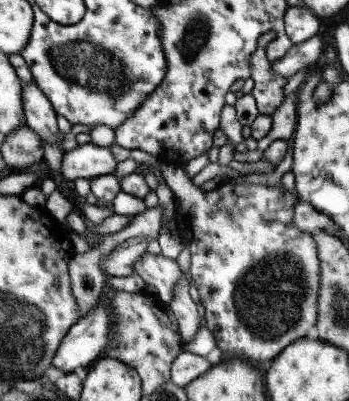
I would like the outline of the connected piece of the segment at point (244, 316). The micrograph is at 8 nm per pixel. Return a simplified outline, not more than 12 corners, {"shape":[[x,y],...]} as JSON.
{"shape":[[158,158],[215,347],[315,327],[320,261],[281,183],[204,192]]}

